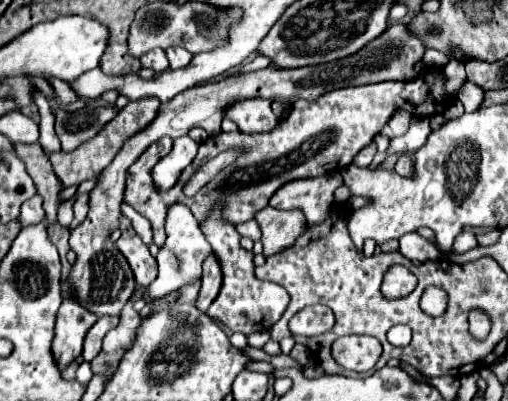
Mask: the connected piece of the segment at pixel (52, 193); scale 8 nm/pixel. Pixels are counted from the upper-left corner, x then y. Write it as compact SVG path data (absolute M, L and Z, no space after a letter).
M16 144L16 152L18 152L20 160L26 164L26 172L34 180L36 190L44 200L44 210L46 210L48 222L58 224L58 208L62 204L60 192L64 186L60 184L58 176L54 174L48 156L44 154L40 144L28 144L28 146Z

